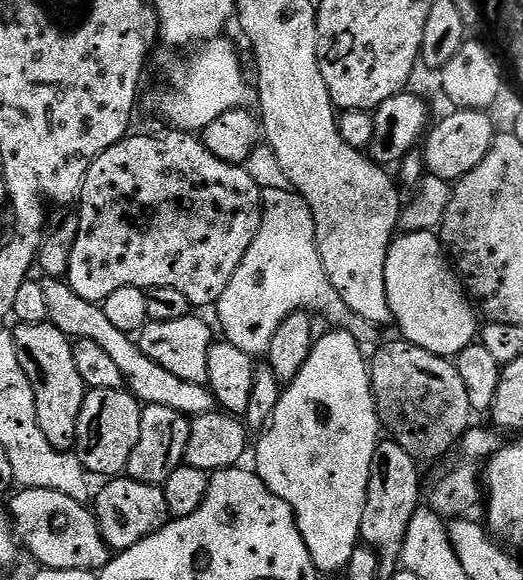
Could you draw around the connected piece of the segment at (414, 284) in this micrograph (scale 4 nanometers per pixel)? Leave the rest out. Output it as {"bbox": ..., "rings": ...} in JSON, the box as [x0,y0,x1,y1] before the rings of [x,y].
{"bbox":[385,230,481,359],"rings":[[[426,230],[412,234],[400,233],[387,250],[385,266],[385,286],[389,297],[392,321],[397,324],[400,337],[434,355],[454,359],[466,346],[476,341],[481,322],[476,307],[463,289],[444,249],[438,233]]]}

